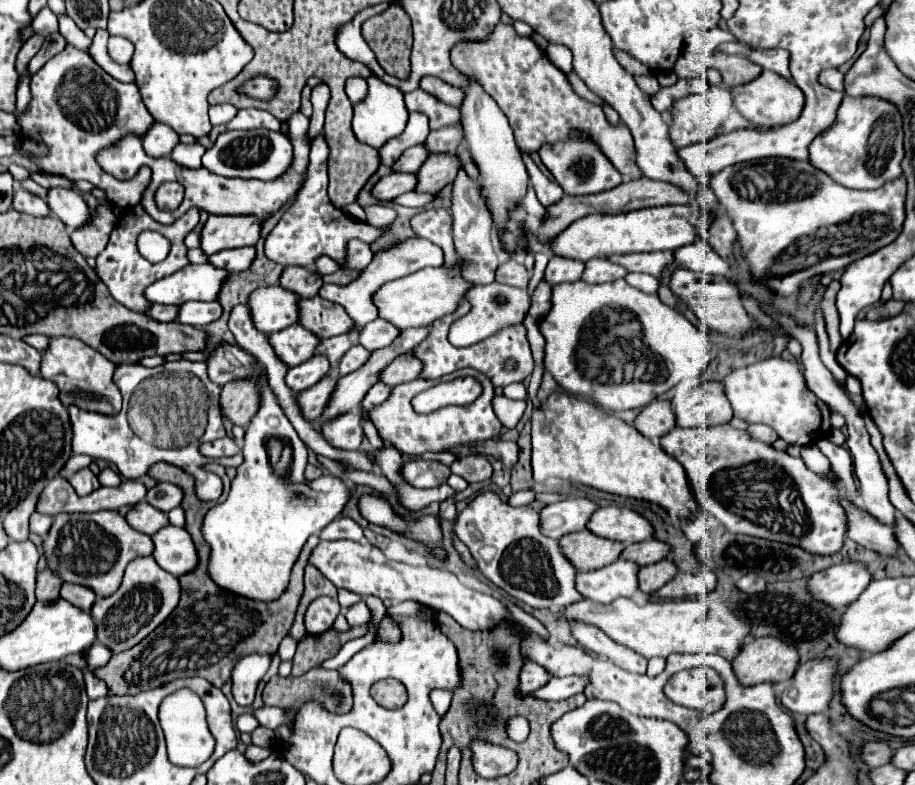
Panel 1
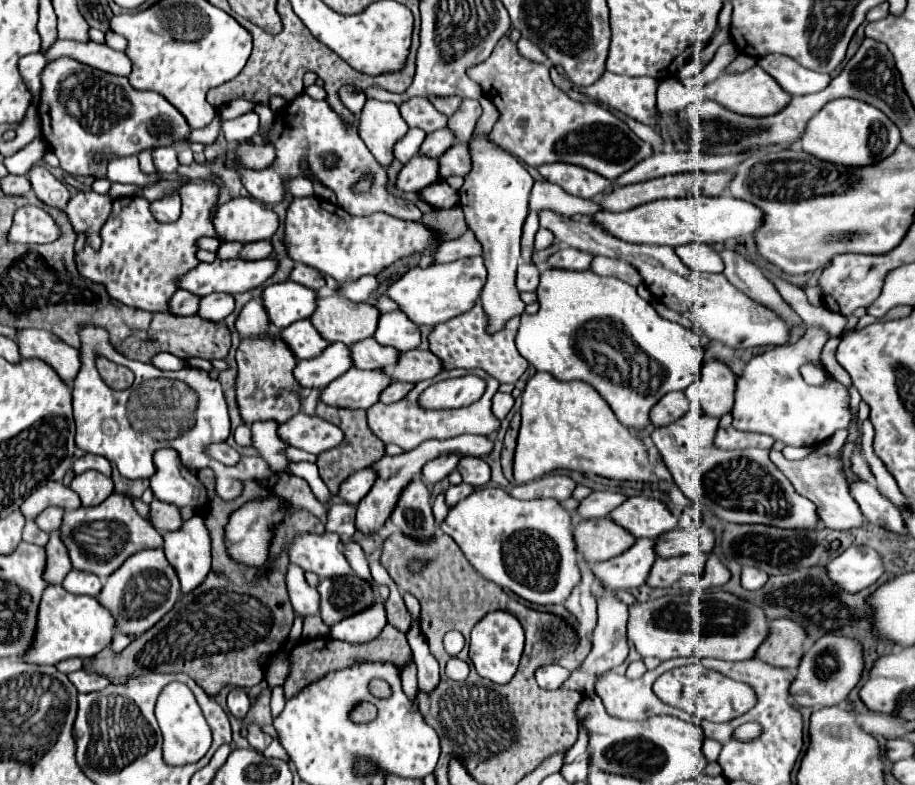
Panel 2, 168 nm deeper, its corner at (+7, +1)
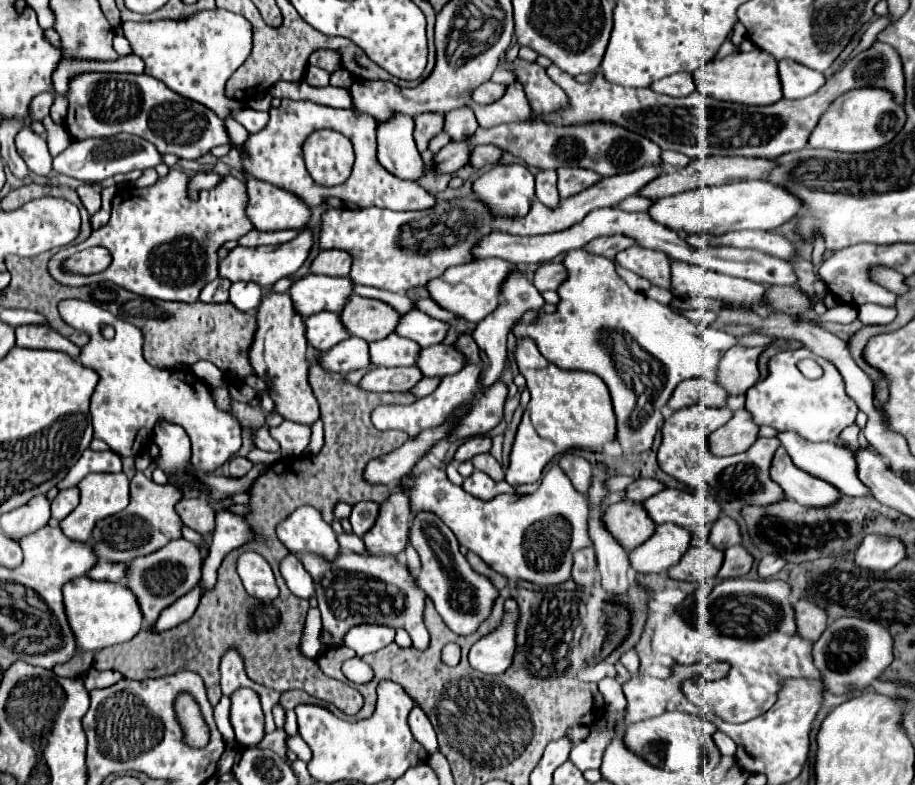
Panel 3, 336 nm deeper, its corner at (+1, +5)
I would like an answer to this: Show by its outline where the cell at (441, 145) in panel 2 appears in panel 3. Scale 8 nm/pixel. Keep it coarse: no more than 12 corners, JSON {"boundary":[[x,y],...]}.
{"boundary":[[470,105],[446,115],[444,131],[464,141],[478,129]]}

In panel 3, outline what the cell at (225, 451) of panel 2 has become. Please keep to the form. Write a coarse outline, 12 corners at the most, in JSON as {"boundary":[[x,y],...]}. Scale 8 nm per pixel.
{"boundary":[[234,457],[230,461],[230,477],[244,477],[254,463],[246,457]]}

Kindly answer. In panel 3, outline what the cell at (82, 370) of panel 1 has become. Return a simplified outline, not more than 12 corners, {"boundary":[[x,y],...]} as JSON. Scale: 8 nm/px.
{"boundary":[[42,325],[16,327],[16,345],[58,349],[72,357],[80,349]]}

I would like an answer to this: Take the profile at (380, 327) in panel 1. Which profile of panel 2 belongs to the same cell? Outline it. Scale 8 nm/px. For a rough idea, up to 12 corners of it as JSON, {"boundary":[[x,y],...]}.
{"boundary":[[400,311],[380,315],[372,337],[402,353],[418,347],[420,329]]}

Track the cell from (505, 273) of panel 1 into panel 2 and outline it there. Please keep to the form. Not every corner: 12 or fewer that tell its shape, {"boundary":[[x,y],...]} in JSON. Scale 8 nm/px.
{"boundary":[[522,263],[516,273],[518,291],[536,291],[536,265]]}

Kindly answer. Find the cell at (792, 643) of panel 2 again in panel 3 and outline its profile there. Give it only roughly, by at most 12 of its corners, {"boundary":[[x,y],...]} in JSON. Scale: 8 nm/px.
{"boundary":[[798,599],[796,625],[804,639],[816,641],[828,625],[828,611]]}

